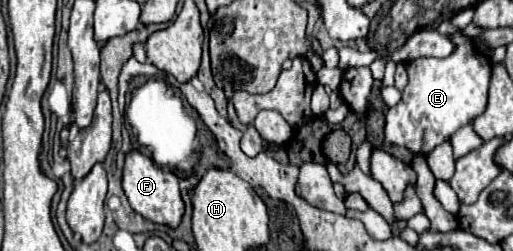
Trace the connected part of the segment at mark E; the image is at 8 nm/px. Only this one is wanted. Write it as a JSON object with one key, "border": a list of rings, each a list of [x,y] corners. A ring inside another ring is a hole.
{"border":[[[454,34],[452,40],[458,48],[448,58],[416,58],[406,62],[410,80],[402,90],[402,100],[386,114],[384,138],[390,144],[426,156],[434,146],[450,140],[456,130],[470,124],[486,110],[492,62],[462,34]]]}

